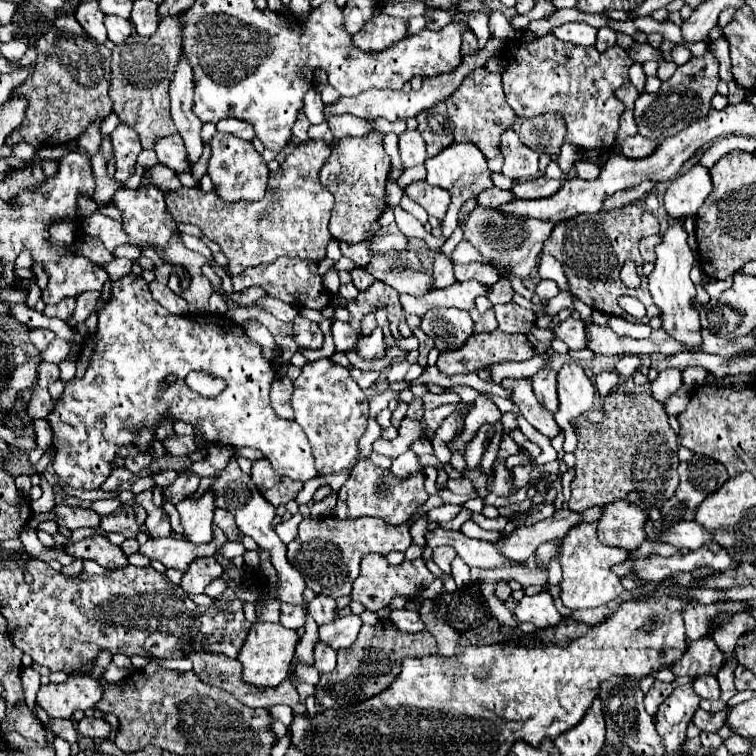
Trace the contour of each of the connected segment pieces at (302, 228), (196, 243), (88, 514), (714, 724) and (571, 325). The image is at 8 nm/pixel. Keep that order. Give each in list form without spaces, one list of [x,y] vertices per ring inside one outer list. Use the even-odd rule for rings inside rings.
[[[308,140],[306,144],[300,144],[282,162],[286,168],[270,174],[270,188],[258,202],[228,202],[216,196],[214,190],[202,192],[200,188],[184,188],[184,200],[174,192],[174,204],[184,206],[184,218],[176,216],[176,220],[198,226],[222,248],[228,258],[230,276],[244,272],[248,266],[274,262],[280,256],[320,262],[326,256],[326,244],[332,238],[328,220],[334,196],[324,184],[320,184],[318,178],[318,172],[328,156],[328,142]]]
[[[184,234],[182,236],[182,242],[184,242],[184,246],[186,248],[190,248],[190,250],[194,250],[194,252],[198,252],[198,254],[202,254],[206,260],[210,260],[210,262],[214,262],[214,256],[212,256],[212,252],[210,252],[210,248],[200,240],[200,238],[196,238],[196,236],[188,236],[188,234]]]
[[[56,504],[52,512],[33,513],[27,522],[27,526],[36,529],[38,524],[46,520],[56,520],[56,524],[66,526],[70,530],[76,528],[98,528],[100,526],[100,516],[94,510],[84,510],[84,508],[70,508],[64,504]]]
[[[696,710],[692,722],[702,730],[702,732],[718,732],[724,724],[726,724],[726,710],[722,712],[704,712],[704,710]]]
[[[568,318],[564,322],[560,322],[556,328],[550,328],[554,332],[556,338],[564,340],[570,350],[580,350],[586,348],[586,334],[584,334],[584,322],[582,320],[574,320]]]

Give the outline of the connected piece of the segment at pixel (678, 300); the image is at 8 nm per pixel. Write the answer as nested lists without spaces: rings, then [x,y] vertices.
[[[678,218],[674,224],[662,234],[662,242],[654,248],[656,262],[654,262],[654,272],[648,276],[650,292],[654,302],[662,310],[662,328],[676,340],[688,344],[688,346],[698,346],[700,344],[700,322],[698,322],[698,312],[692,308],[692,298],[696,296],[694,284],[690,280],[690,270],[696,264],[696,254],[686,242],[688,234],[684,230],[684,220]]]

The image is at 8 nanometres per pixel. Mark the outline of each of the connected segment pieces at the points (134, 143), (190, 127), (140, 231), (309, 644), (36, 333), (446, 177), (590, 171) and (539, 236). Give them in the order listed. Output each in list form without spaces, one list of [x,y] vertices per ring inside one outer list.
[[[120,124],[110,134],[110,140],[112,140],[114,154],[116,154],[116,176],[114,178],[118,182],[126,182],[134,174],[136,158],[142,152],[138,134],[132,128],[128,128],[126,124]]]
[[[180,52],[178,68],[170,80],[172,120],[178,128],[178,134],[184,138],[190,162],[196,164],[196,160],[202,154],[202,138],[200,138],[202,122],[192,112],[192,94],[194,94],[192,74],[194,72],[190,68],[190,60],[186,60],[186,54]]]
[[[148,186],[146,190],[128,190],[128,188],[122,188],[114,194],[114,204],[124,212],[122,216],[122,226],[124,226],[124,232],[128,234],[128,242],[132,246],[138,246],[138,248],[152,248],[152,250],[164,250],[170,242],[172,236],[180,236],[182,232],[178,230],[178,222],[170,216],[170,212],[166,212],[166,200],[164,200],[164,194],[154,188],[154,186]]]
[[[306,614],[306,630],[300,638],[300,644],[296,646],[296,662],[312,666],[314,662],[314,646],[318,642],[318,624],[310,618],[310,614]]]
[[[30,328],[30,342],[36,346],[36,350],[44,350],[52,340],[56,338],[56,334],[52,330],[46,328]]]
[[[454,142],[446,150],[442,150],[438,156],[428,158],[424,164],[426,164],[426,170],[428,170],[426,182],[432,184],[432,186],[440,186],[440,188],[444,188],[452,194],[452,204],[448,208],[446,218],[442,220],[442,226],[444,226],[442,234],[448,238],[458,226],[458,214],[460,214],[460,208],[464,206],[464,202],[478,198],[478,192],[484,192],[484,190],[494,186],[492,184],[492,172],[488,168],[486,156],[482,156],[482,150],[476,144],[470,144],[470,142],[462,142],[462,144]]]
[[[580,160],[576,164],[576,170],[578,170],[580,178],[584,178],[584,180],[596,180],[598,174],[600,174],[600,164],[588,162],[588,160]]]
[[[474,208],[464,220],[460,220],[460,230],[464,240],[468,240],[486,260],[494,262],[500,270],[500,276],[508,276],[504,272],[514,272],[512,276],[524,280],[530,276],[532,268],[538,266],[542,246],[550,238],[558,222],[548,220],[518,220],[518,216],[506,216],[506,212],[498,212],[498,208]]]

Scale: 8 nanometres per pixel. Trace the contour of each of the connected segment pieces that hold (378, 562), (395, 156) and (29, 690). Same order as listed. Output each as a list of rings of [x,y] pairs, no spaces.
[[[368,554],[368,556],[362,558],[360,576],[354,580],[352,600],[358,600],[370,612],[378,612],[382,608],[388,608],[390,602],[398,596],[404,598],[404,600],[416,598],[420,592],[424,592],[432,584],[432,580],[434,580],[434,576],[426,568],[426,562],[422,558],[418,558],[414,562],[404,560],[400,566],[394,566],[382,554]]]
[[[393,133],[384,134],[383,145],[385,152],[392,158],[392,168],[402,170],[402,162],[398,152],[398,136]]]
[[[24,668],[22,670],[22,684],[24,684],[24,696],[26,696],[24,702],[30,708],[30,712],[34,714],[34,718],[38,718],[36,716],[36,692],[40,688],[40,674],[32,668]]]

